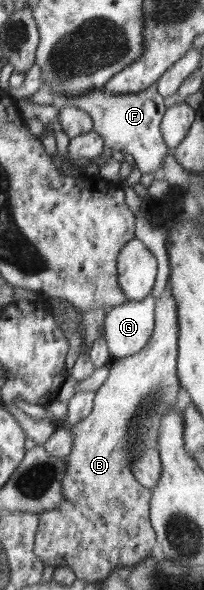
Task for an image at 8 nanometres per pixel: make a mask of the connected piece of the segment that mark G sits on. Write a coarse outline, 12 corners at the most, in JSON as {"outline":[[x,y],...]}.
{"outline":[[155,298],[128,300],[105,314],[113,359],[146,347]]}

